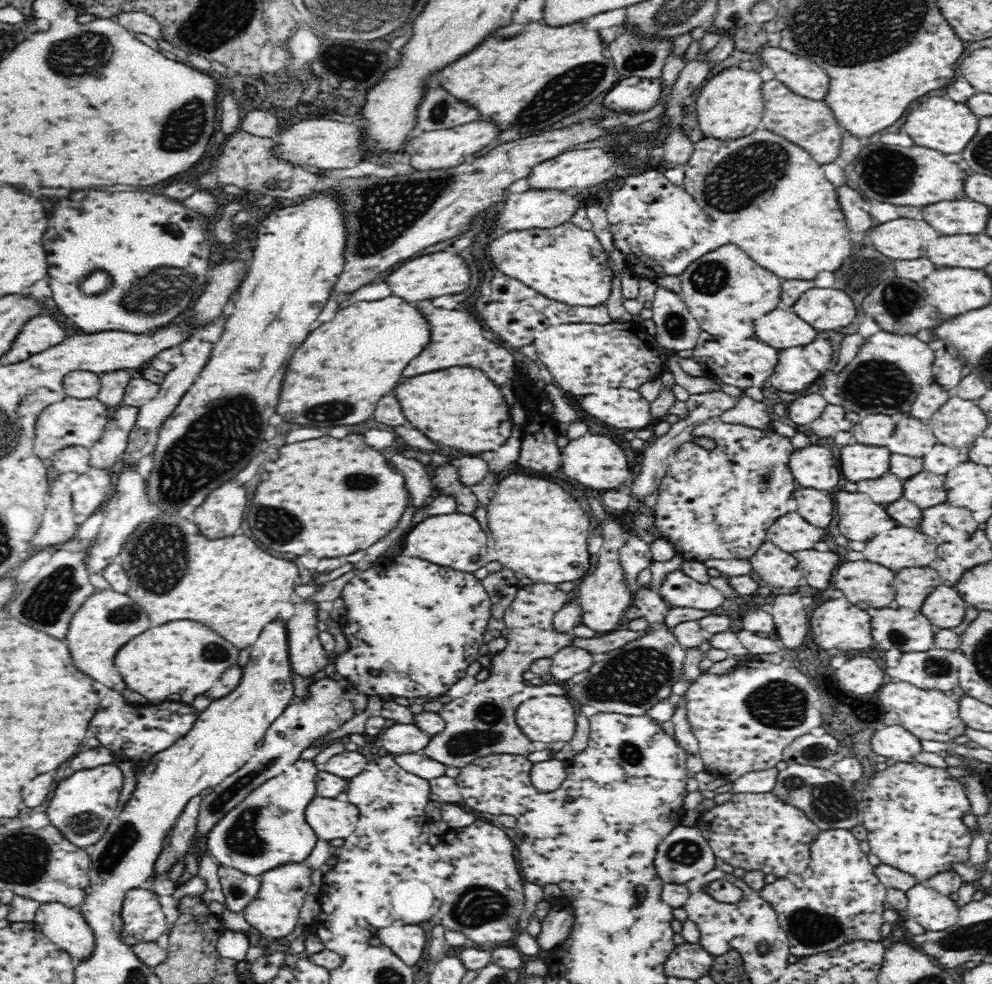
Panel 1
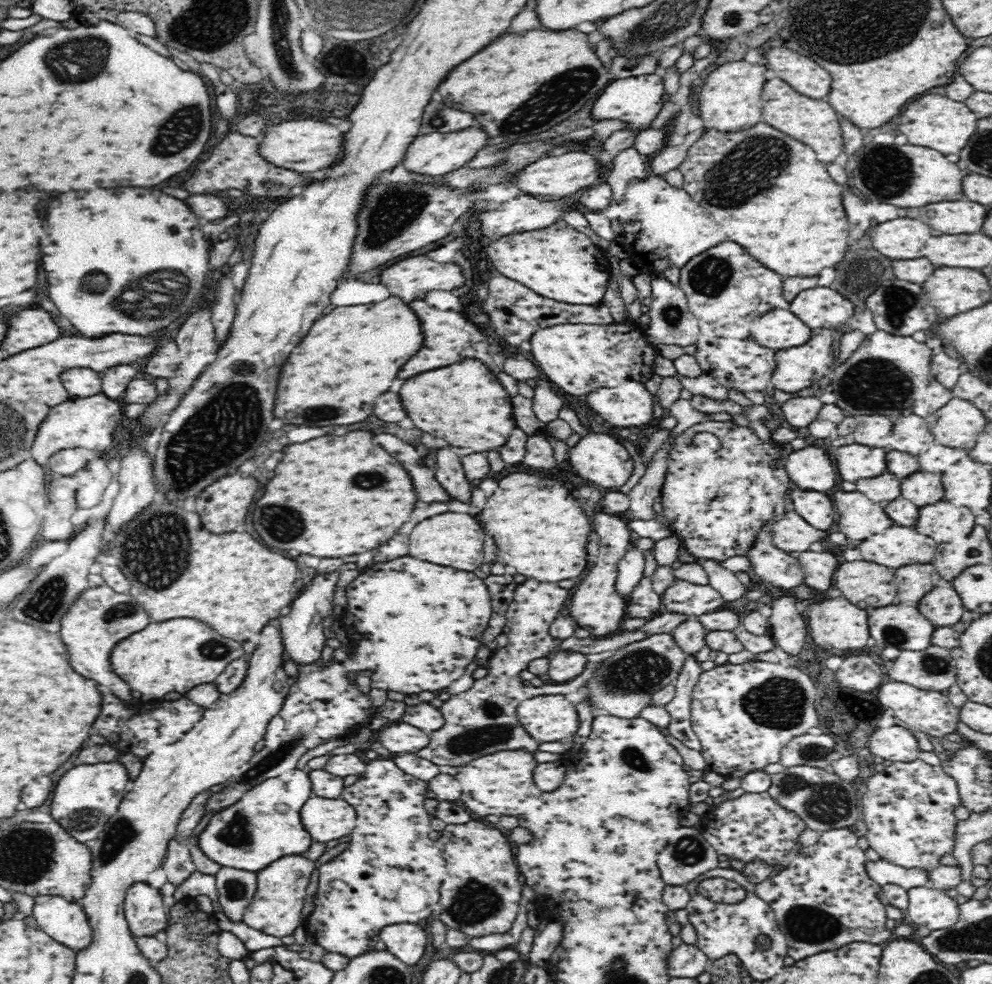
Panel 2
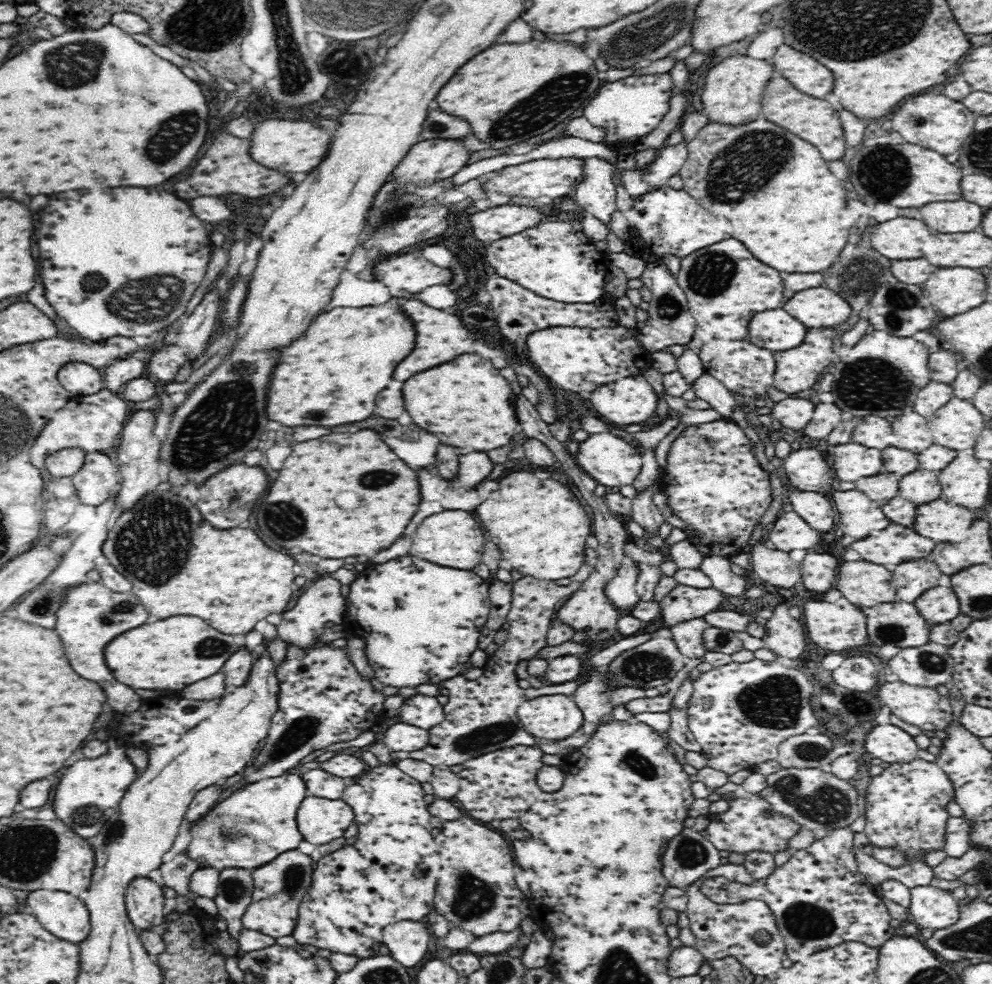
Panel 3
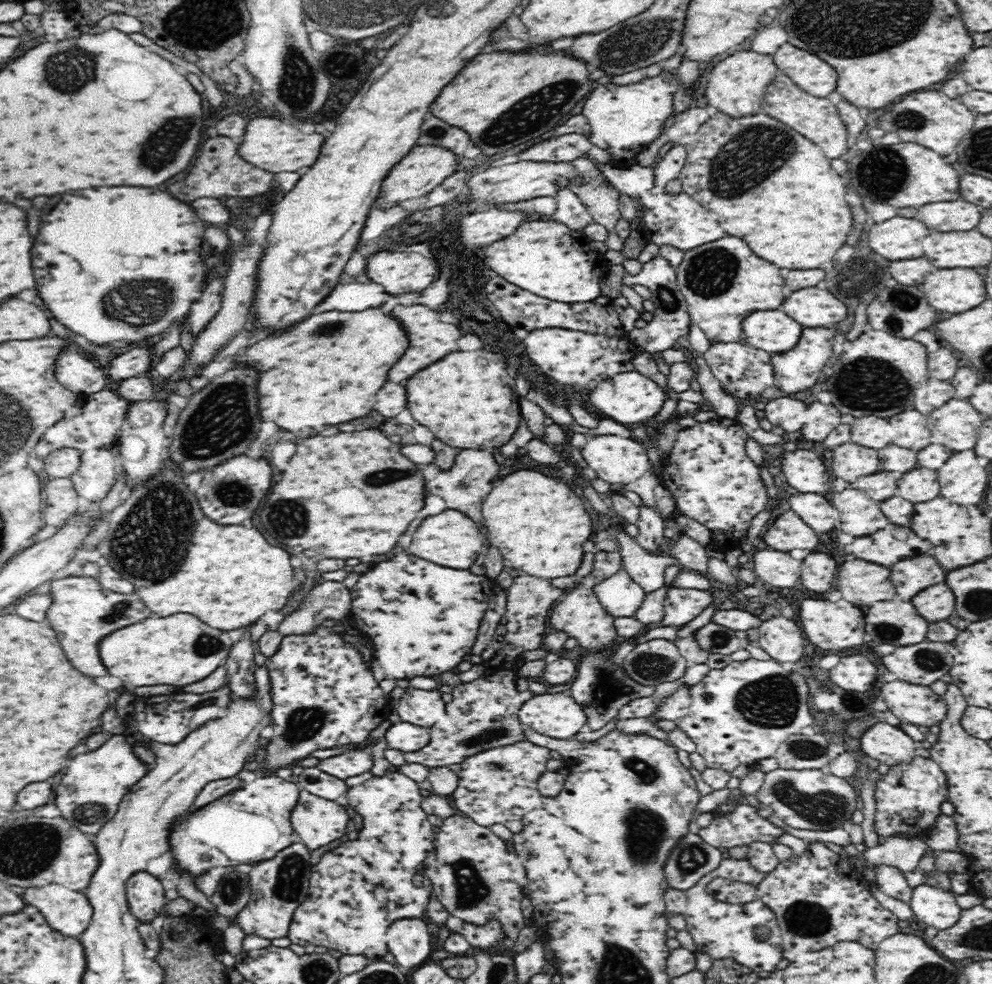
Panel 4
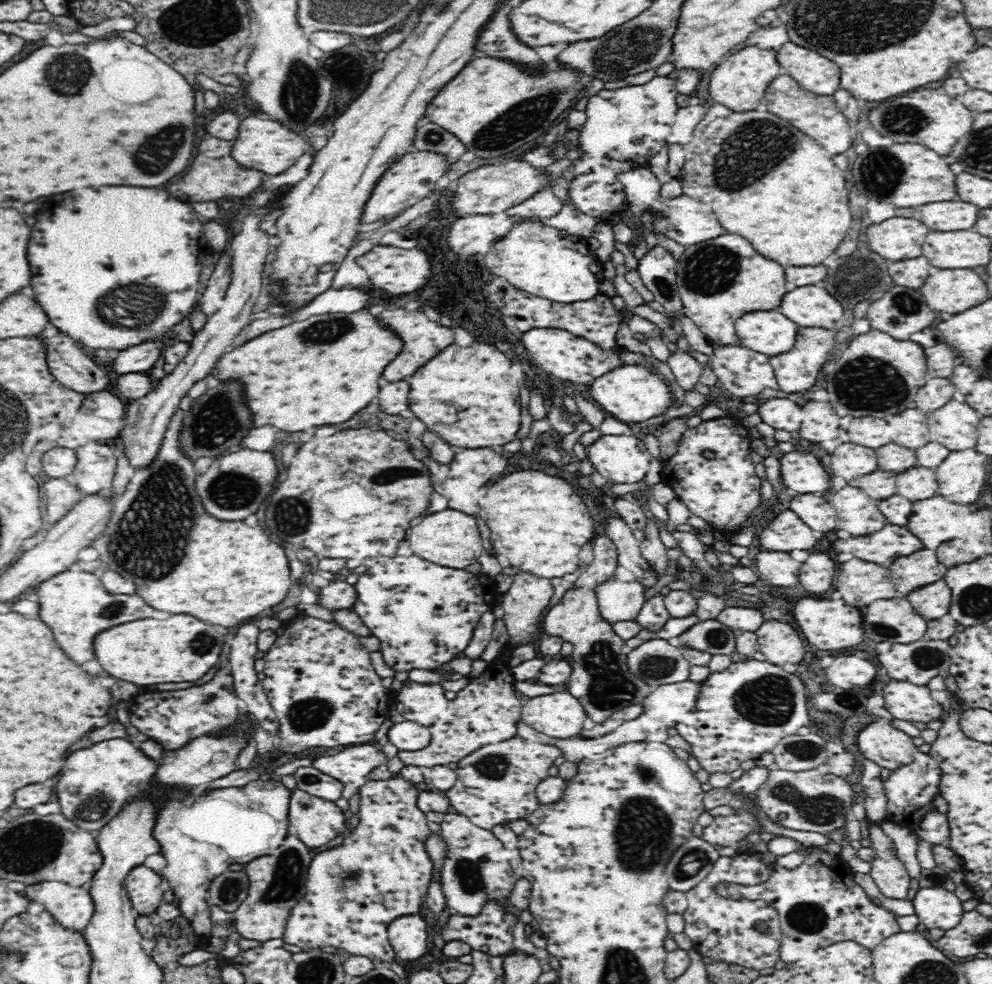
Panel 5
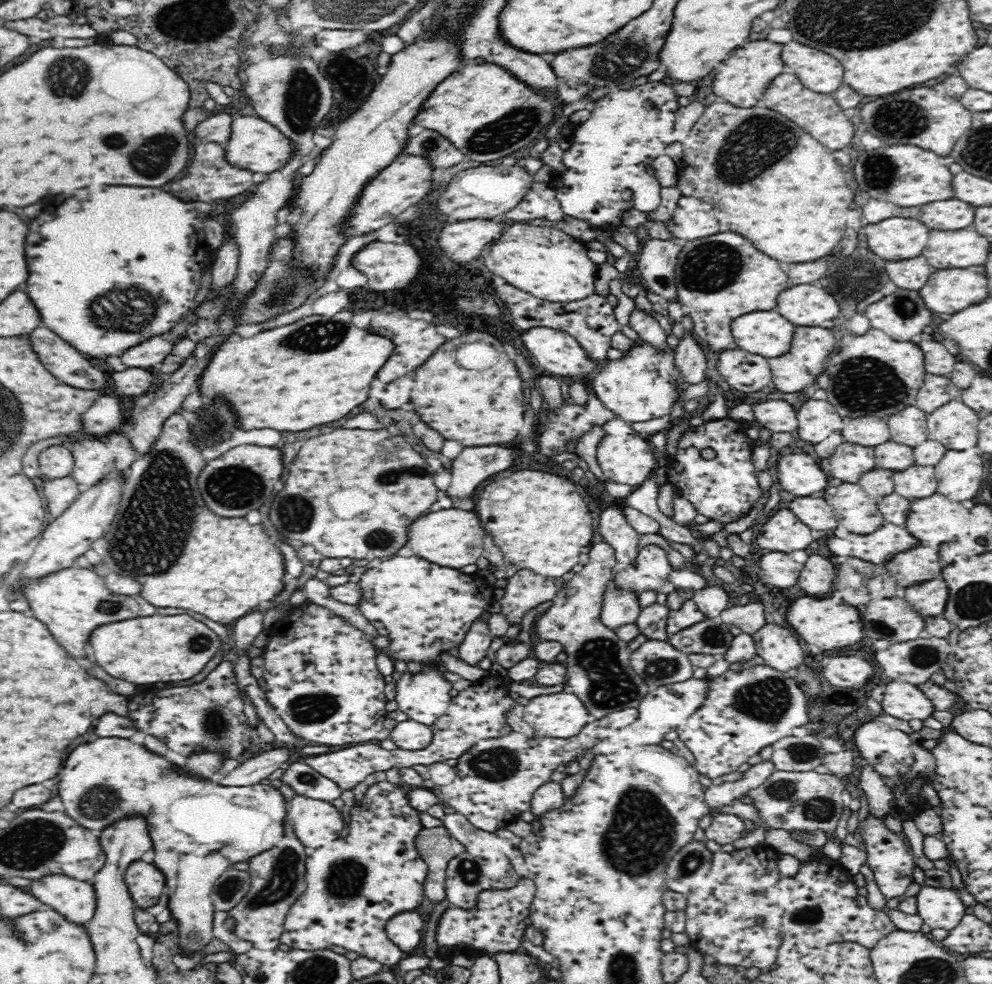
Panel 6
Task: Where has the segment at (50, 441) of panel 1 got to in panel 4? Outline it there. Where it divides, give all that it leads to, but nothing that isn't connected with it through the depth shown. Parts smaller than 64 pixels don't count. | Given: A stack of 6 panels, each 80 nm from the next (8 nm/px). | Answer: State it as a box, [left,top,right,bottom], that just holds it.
[27,388,130,473]

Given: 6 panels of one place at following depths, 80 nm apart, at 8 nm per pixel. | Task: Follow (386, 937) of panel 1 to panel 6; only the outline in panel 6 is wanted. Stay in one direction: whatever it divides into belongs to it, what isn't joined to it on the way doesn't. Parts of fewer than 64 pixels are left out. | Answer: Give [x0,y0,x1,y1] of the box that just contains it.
[385,911,424,951]

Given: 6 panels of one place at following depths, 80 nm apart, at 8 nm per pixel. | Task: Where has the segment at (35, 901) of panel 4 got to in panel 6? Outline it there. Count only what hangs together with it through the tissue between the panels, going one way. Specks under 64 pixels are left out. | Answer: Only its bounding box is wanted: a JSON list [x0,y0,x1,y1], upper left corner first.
[26,875,97,925]

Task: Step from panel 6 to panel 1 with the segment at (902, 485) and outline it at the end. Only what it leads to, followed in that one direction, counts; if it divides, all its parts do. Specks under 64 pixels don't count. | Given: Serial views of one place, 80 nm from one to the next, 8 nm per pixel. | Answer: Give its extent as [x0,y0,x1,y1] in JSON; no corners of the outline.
[904,472,946,508]

